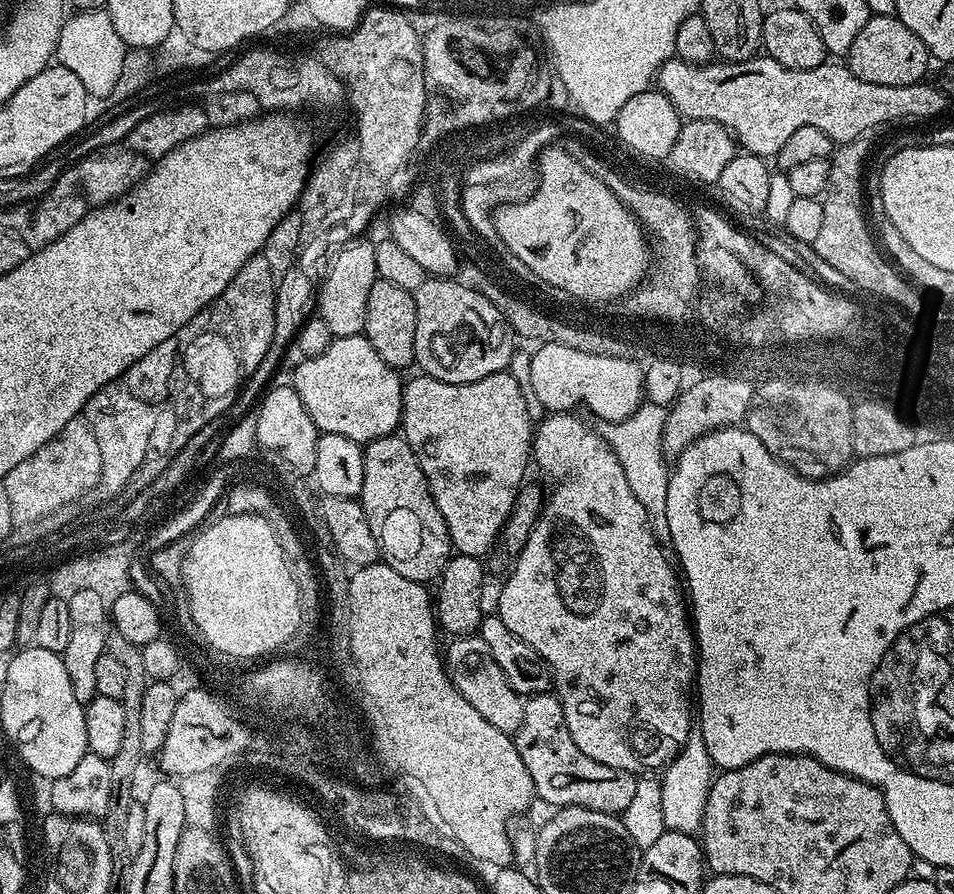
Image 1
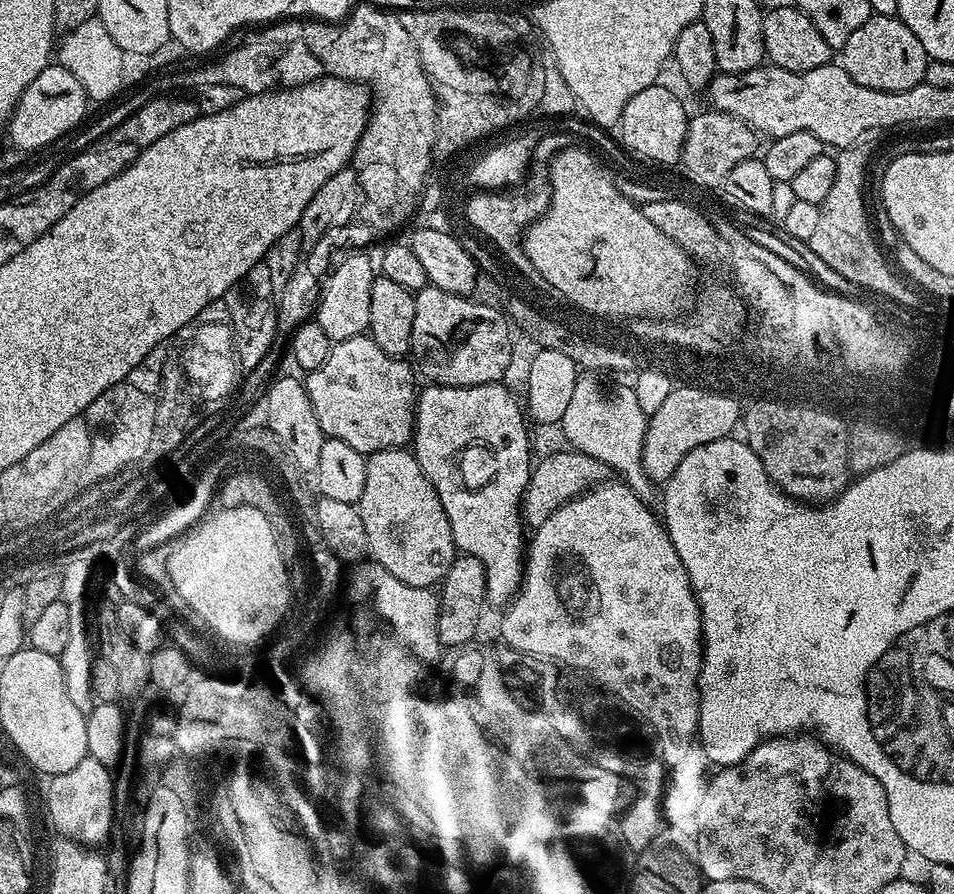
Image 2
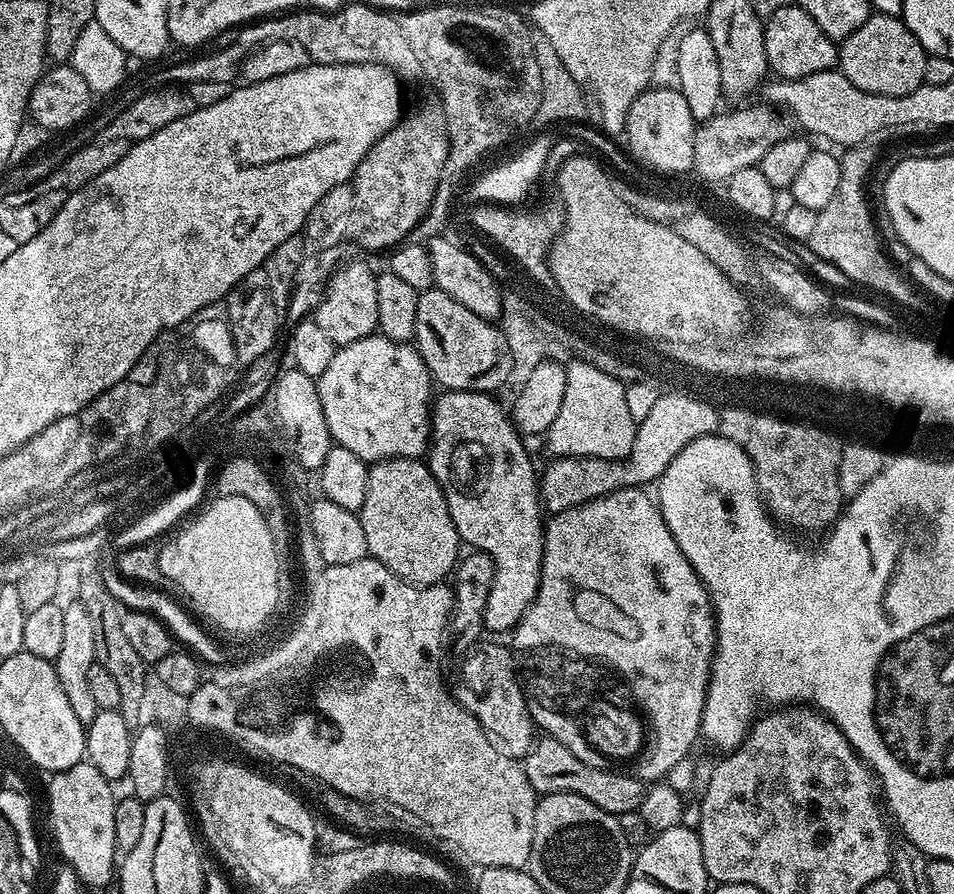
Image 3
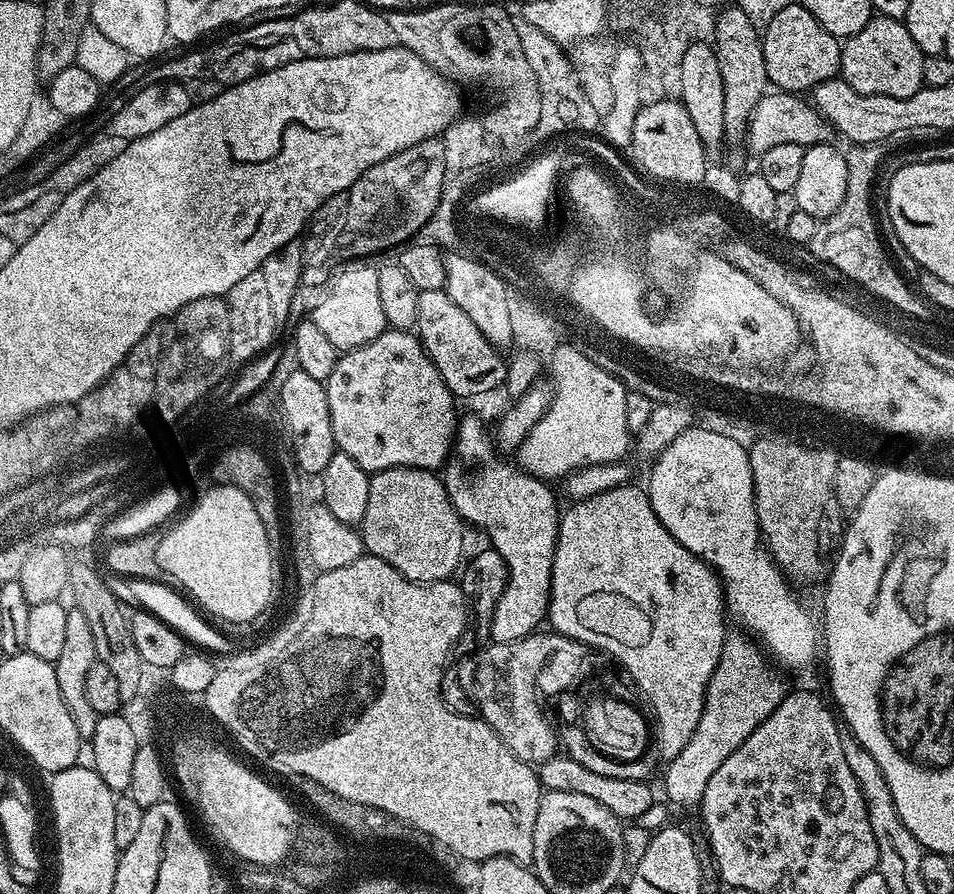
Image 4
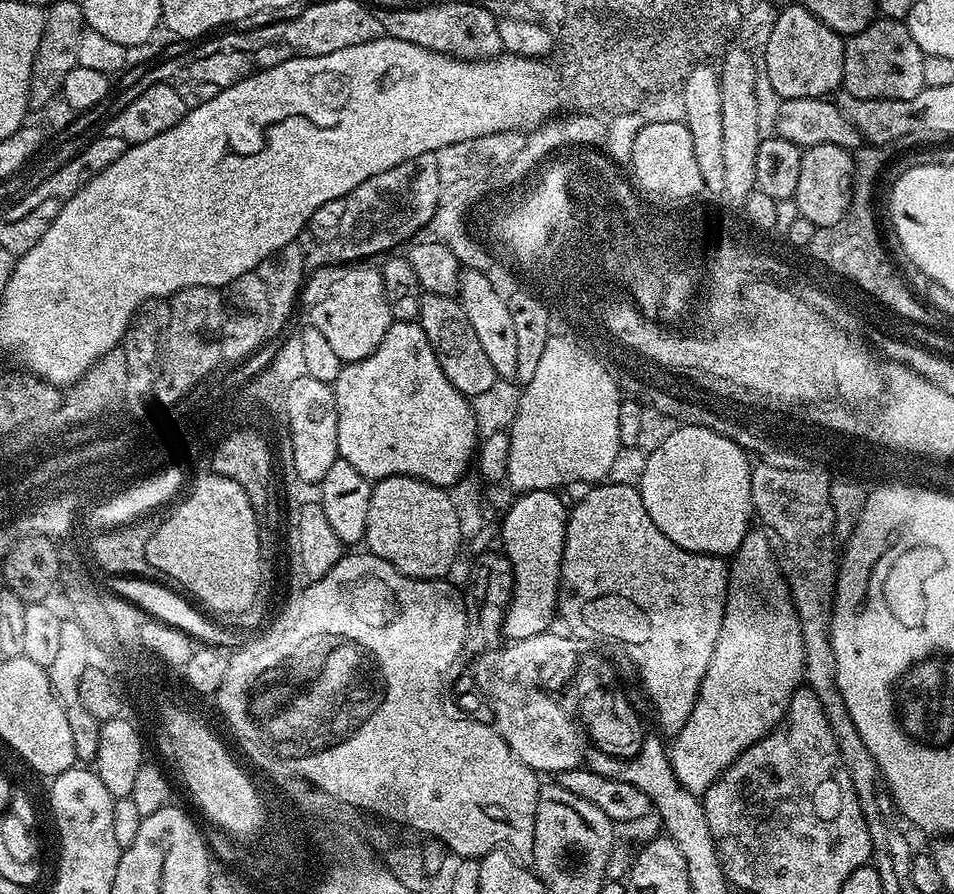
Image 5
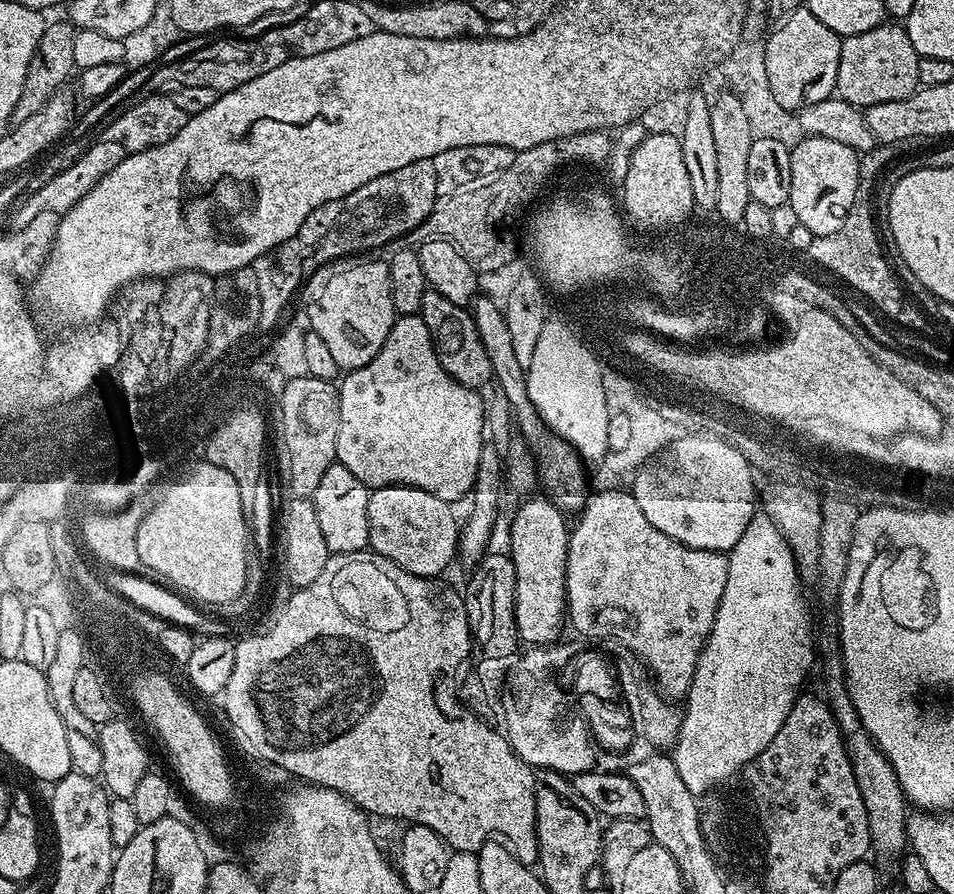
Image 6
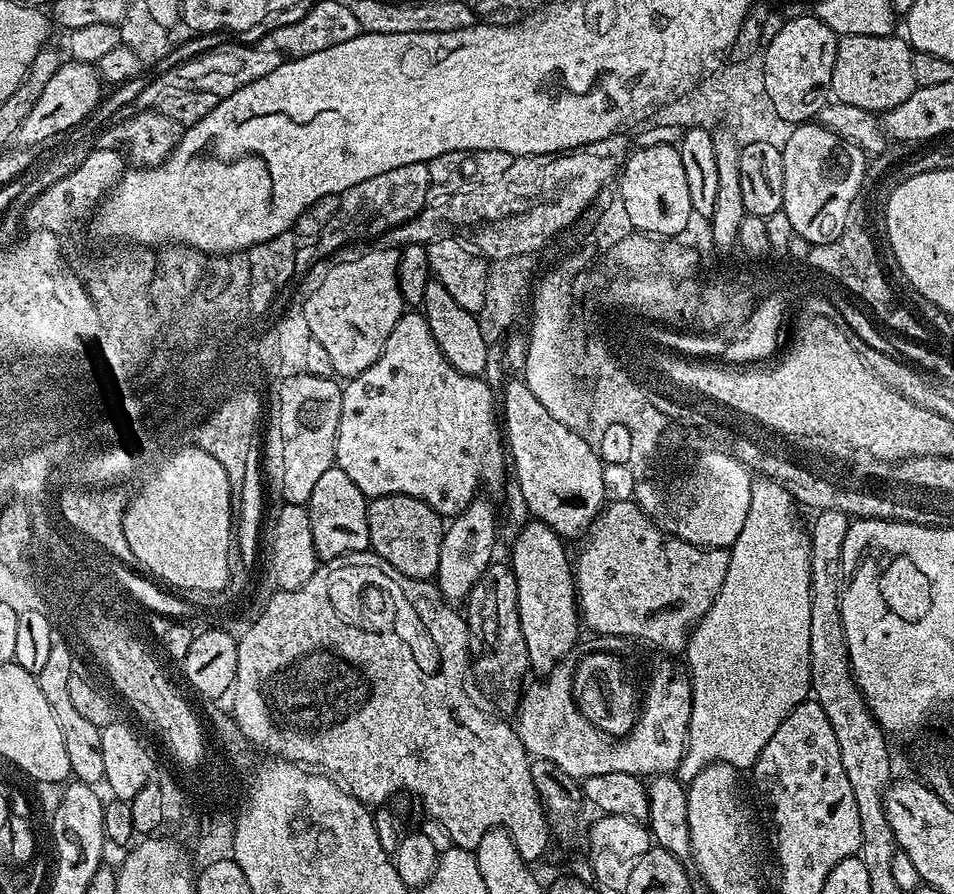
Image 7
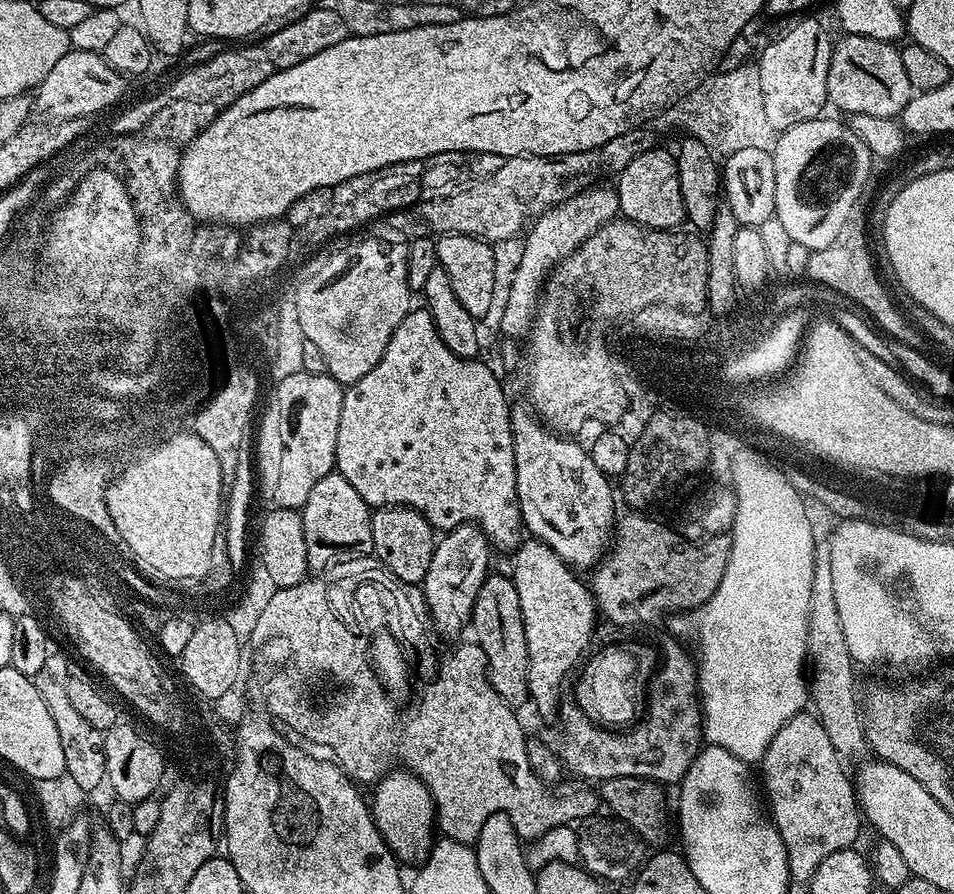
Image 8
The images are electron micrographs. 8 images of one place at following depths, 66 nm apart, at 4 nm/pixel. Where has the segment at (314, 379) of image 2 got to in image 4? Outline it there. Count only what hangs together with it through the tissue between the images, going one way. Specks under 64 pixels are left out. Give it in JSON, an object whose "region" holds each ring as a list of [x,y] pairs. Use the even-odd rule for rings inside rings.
{"region":[[[388,328],[378,338],[366,342],[366,346],[347,349],[324,389],[330,402],[330,426],[334,426],[336,447],[354,458],[364,472],[371,474],[387,468],[421,468],[427,472],[443,469],[455,435],[457,401],[421,346],[419,336],[408,330]]]}

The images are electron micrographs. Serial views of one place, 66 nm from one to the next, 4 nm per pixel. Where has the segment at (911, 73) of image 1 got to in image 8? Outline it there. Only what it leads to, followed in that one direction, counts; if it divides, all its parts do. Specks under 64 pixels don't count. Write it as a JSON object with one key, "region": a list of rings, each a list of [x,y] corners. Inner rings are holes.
{"region":[[[847,34],[841,37],[832,45],[830,74],[826,78],[828,104],[841,108],[844,114],[870,114],[884,119],[899,117],[914,95],[900,57],[901,49],[886,40]]]}

